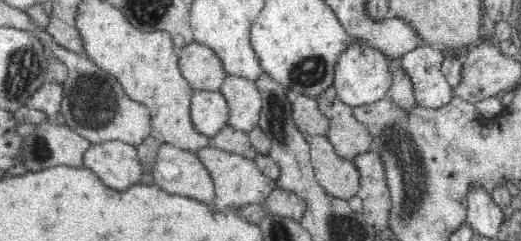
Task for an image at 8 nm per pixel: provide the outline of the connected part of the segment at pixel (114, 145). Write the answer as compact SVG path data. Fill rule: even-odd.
M118 140L92 144L83 163L102 183L118 191L137 186L143 175L137 147Z

